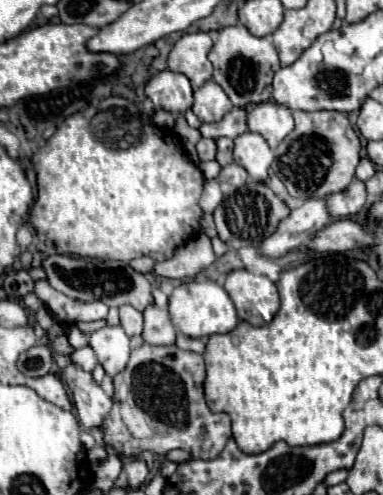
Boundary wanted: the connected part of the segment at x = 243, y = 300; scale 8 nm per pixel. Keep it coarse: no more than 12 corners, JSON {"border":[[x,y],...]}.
{"border":[[247,269],[227,275],[237,317],[255,327],[279,311],[277,285]]}

